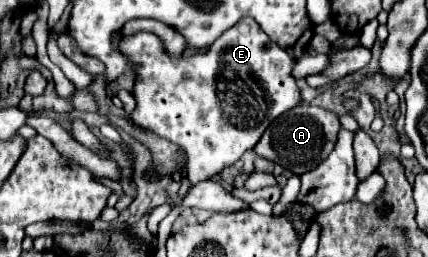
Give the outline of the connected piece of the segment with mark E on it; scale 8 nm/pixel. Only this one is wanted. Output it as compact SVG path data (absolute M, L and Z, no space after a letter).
M253 18L239 20L223 36L219 36L207 48L207 52L193 56L169 56L161 44L161 38L153 36L151 32L125 36L125 40L121 40L121 50L125 56L133 56L133 60L137 60L137 64L133 64L133 96L137 100L137 108L131 114L131 120L187 152L187 178L192 186L203 180L211 180L217 172L235 164L259 142L267 126L277 116L301 104L301 90L291 74L295 60L281 46L269 40Z

